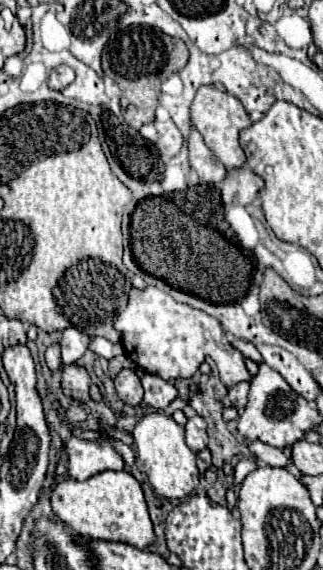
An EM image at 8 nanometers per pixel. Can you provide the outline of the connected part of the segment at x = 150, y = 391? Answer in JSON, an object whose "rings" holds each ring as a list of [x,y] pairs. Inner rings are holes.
{"rings":[[[145,374],[145,376],[141,376],[141,382],[143,382],[143,390],[145,390],[143,402],[155,410],[167,408],[169,402],[173,402],[177,398],[175,386],[171,382],[165,382],[163,378]]]}

